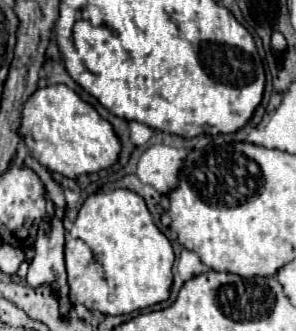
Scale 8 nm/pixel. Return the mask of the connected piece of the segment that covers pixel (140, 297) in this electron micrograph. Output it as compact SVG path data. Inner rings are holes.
M135 191L91 193L83 201L69 233L71 239L65 243L69 287L89 311L127 315L169 299L175 255L169 239L155 227L147 205Z

